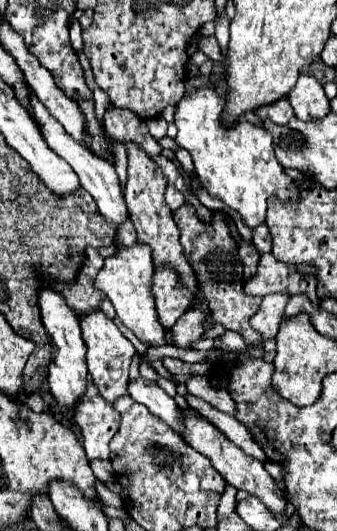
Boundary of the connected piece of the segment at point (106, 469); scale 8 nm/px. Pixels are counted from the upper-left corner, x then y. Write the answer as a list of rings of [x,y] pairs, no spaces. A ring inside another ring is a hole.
[[[93,460],[90,467],[98,480],[107,482],[111,479],[113,468],[110,460]]]

